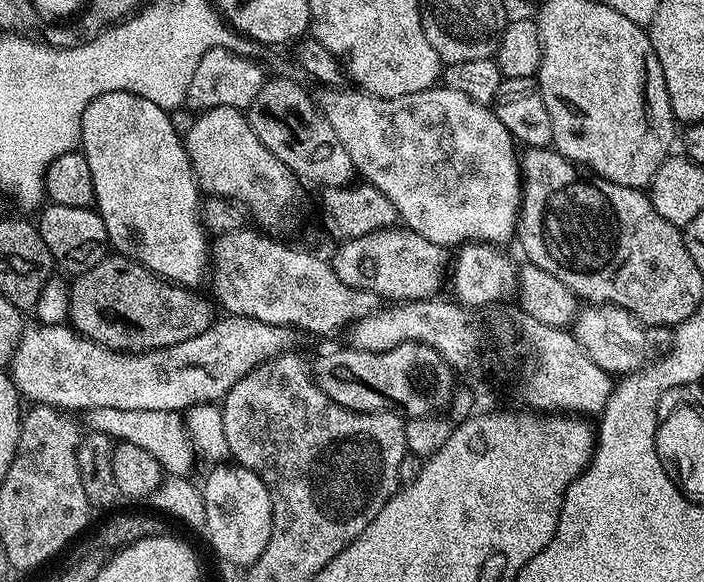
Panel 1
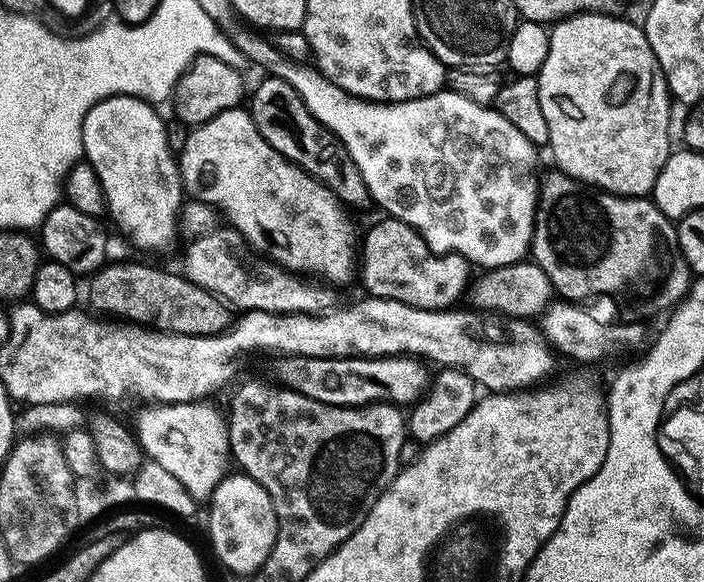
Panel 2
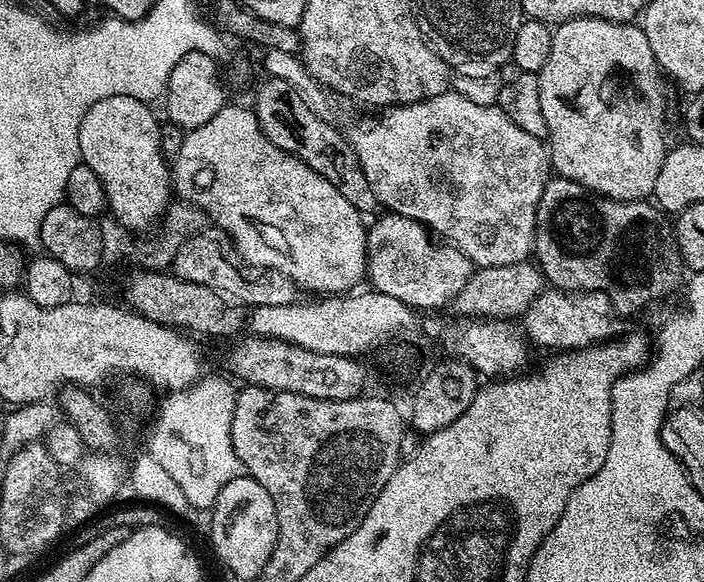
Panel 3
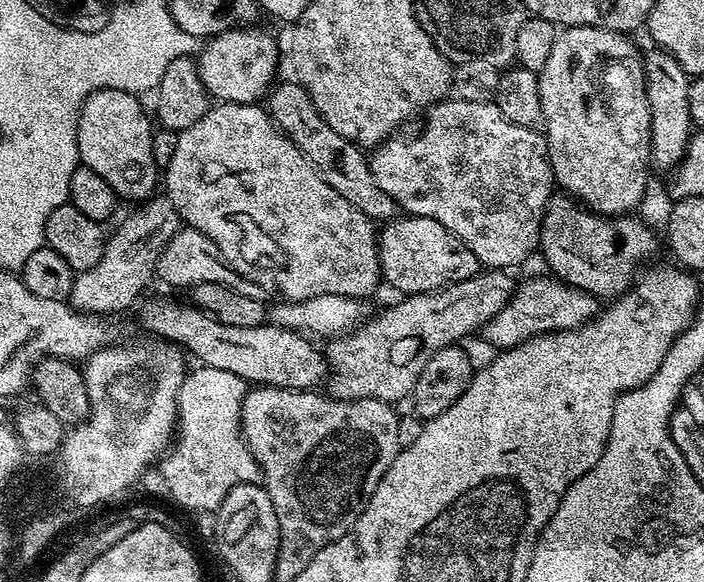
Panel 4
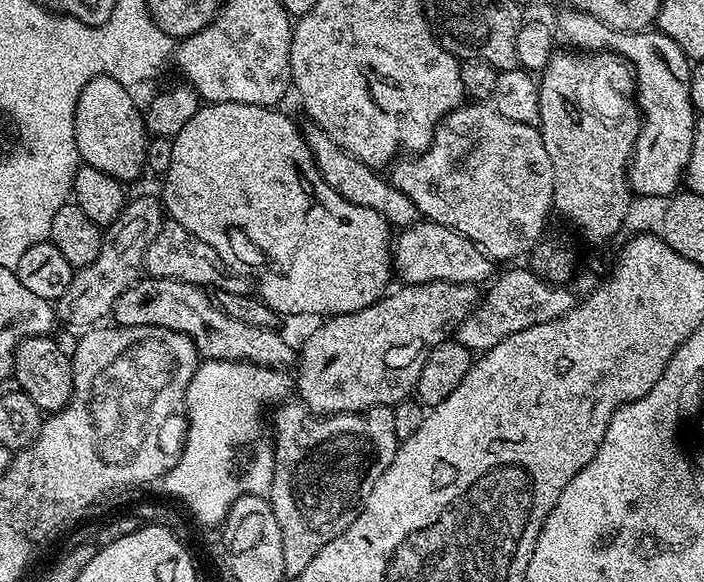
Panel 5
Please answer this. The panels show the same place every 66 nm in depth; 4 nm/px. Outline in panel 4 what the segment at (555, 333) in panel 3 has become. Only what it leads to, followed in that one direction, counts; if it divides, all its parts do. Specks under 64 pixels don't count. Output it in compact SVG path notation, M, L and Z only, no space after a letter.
M551 275L536 276L525 284L515 285L510 302L490 318L482 329L482 336L488 339L492 350L503 350L518 346L524 340L541 336L547 332L561 332L571 328L580 328L587 320L592 320L598 311L597 297L588 292L578 290L574 286L565 284L563 280Z

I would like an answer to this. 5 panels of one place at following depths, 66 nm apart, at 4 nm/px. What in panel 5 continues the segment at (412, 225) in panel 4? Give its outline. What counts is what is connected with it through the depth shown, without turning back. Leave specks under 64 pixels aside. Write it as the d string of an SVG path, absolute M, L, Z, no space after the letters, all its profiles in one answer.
M419 221L403 229L393 245L393 267L404 284L429 284L448 281L455 284L487 283L496 272L495 263L476 244L449 227L432 221Z

